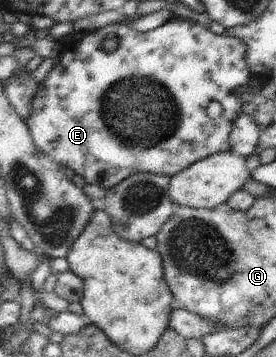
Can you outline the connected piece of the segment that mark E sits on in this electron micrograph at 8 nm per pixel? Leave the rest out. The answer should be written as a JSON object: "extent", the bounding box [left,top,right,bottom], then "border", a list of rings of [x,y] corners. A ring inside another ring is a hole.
{"extent":[26,18,254,192],"border":[[[171,18],[163,26],[148,33],[141,33],[129,25],[111,23],[96,31],[87,32],[75,48],[61,53],[48,78],[44,83],[40,84],[41,90],[39,90],[35,102],[33,102],[33,114],[27,118],[26,122],[34,134],[37,147],[41,152],[49,154],[58,164],[71,167],[76,174],[82,175],[87,183],[103,186],[110,192],[117,188],[119,184],[131,178],[131,176],[139,173],[156,173],[175,177],[186,172],[191,166],[201,160],[206,160],[209,156],[213,156],[213,154],[231,152],[233,150],[230,139],[234,132],[235,124],[238,123],[239,118],[243,115],[243,106],[245,106],[245,102],[242,100],[243,94],[252,90],[250,86],[254,73],[249,60],[247,60],[247,54],[249,54],[247,42],[243,42],[241,38],[235,38],[219,32],[215,34],[211,28],[199,24],[193,18]],[[111,34],[115,34],[120,39],[120,45],[114,52],[105,50],[105,40]],[[213,101],[218,101],[224,108],[223,113],[217,119],[211,118],[209,112],[207,112]]]}

